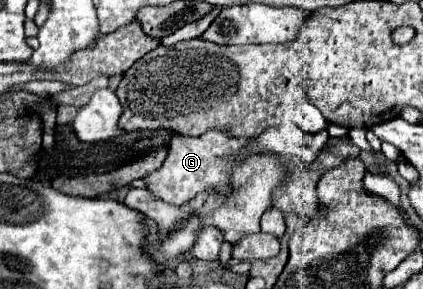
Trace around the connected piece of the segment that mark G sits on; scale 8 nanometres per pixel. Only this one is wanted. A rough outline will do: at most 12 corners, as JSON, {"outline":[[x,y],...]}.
{"outline":[[173,136],[167,170],[145,176],[169,204],[227,190],[249,140]]}

